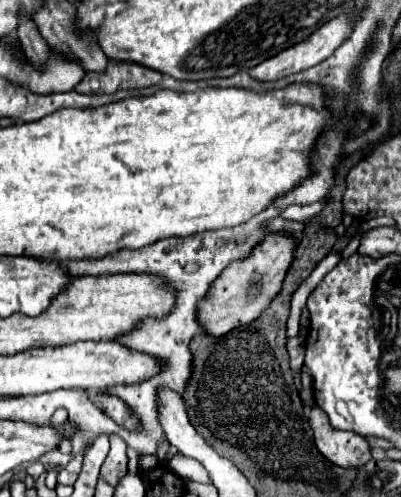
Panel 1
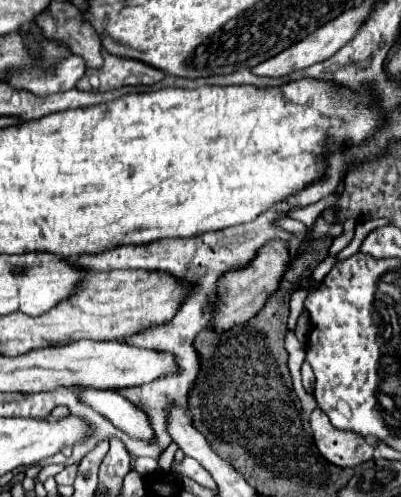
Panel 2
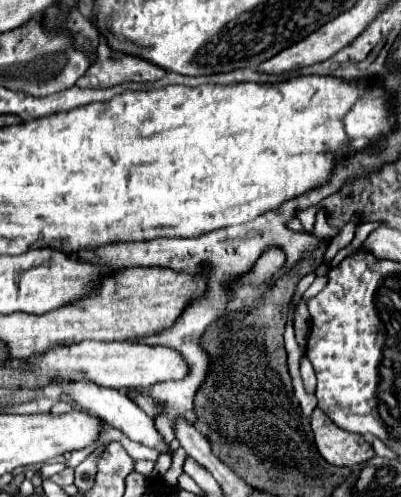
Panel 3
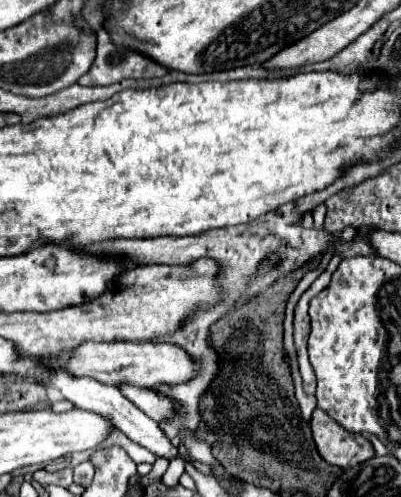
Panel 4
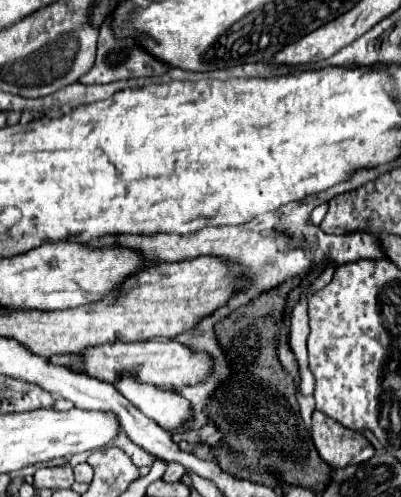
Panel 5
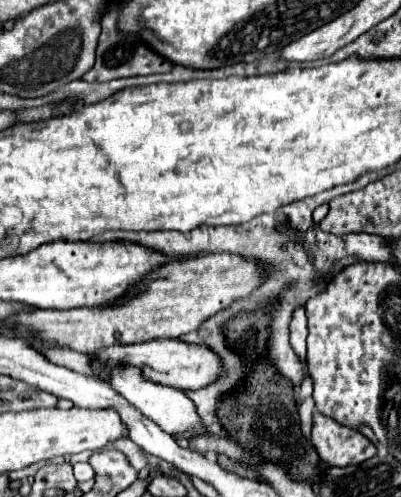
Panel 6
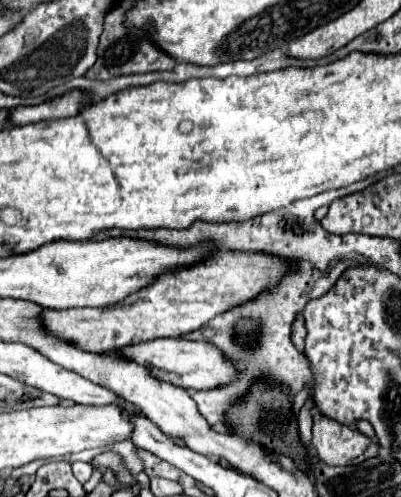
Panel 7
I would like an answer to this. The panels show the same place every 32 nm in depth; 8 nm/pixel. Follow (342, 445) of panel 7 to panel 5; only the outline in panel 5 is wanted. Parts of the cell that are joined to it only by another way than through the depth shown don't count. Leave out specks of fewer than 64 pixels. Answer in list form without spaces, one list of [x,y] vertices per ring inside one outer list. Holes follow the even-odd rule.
[[[318,410],[312,414],[312,440],[316,444],[320,458],[334,468],[362,464],[370,458],[360,456],[362,450],[370,446],[370,442],[360,432],[336,424],[336,420],[324,416]]]

